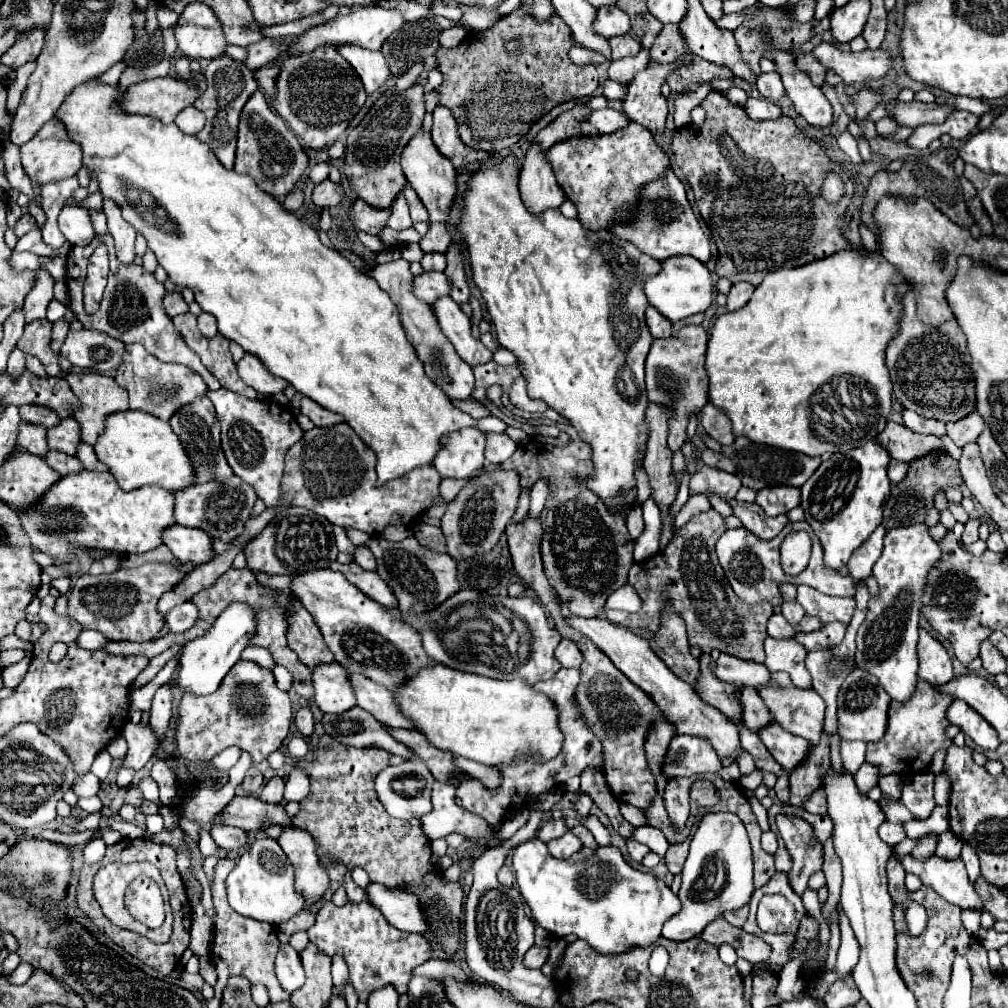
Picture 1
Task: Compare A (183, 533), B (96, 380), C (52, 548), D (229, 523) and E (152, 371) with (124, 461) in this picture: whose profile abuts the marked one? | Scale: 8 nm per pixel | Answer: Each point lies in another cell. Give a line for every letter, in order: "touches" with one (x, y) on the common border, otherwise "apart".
A: apart
B: touches (103, 422)
C: touches (136, 487)
D: touches (183, 487)
E: touches (149, 413)

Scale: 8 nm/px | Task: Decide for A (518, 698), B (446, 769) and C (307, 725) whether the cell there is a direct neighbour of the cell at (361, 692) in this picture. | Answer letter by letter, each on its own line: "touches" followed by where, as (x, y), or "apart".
A: touches (401, 712)
B: touches (398, 728)
C: apart

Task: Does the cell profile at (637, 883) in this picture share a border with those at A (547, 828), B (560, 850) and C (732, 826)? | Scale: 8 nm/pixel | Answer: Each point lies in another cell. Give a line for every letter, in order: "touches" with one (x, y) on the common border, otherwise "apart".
A: touches (541, 839)
B: touches (558, 857)
C: touches (672, 914)

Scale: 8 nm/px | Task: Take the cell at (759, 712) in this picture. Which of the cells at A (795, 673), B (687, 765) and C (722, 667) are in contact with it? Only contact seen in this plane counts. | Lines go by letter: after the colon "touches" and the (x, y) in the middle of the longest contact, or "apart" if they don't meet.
A: apart
B: apart
C: touches (747, 685)

